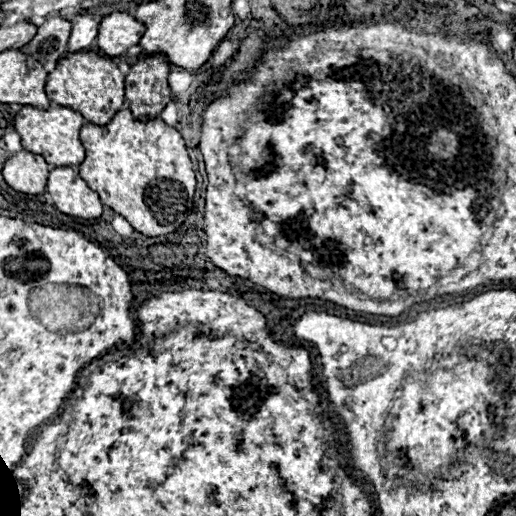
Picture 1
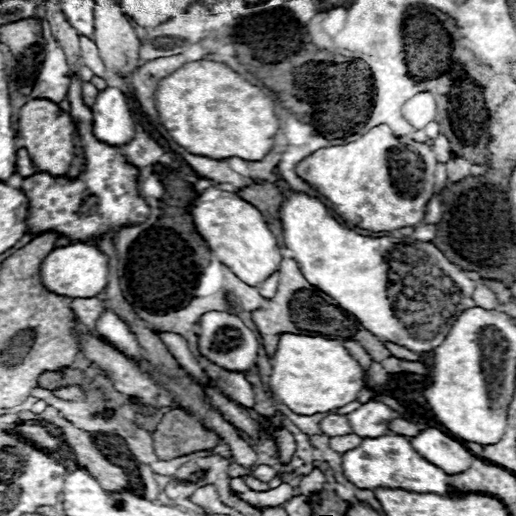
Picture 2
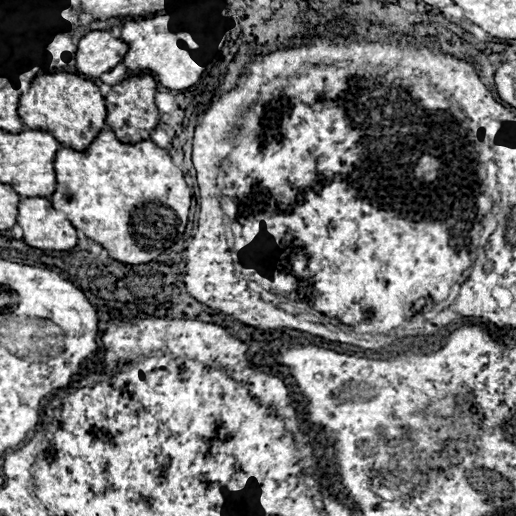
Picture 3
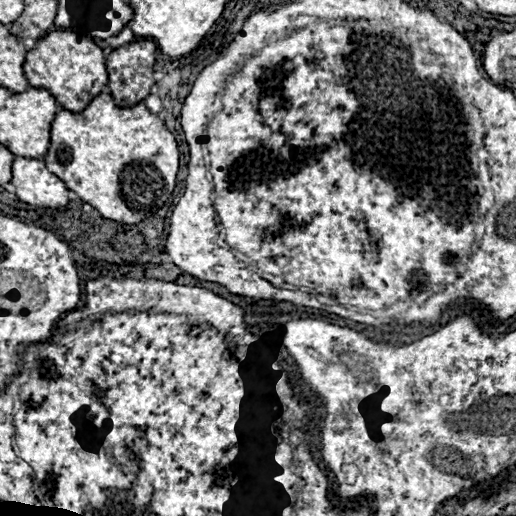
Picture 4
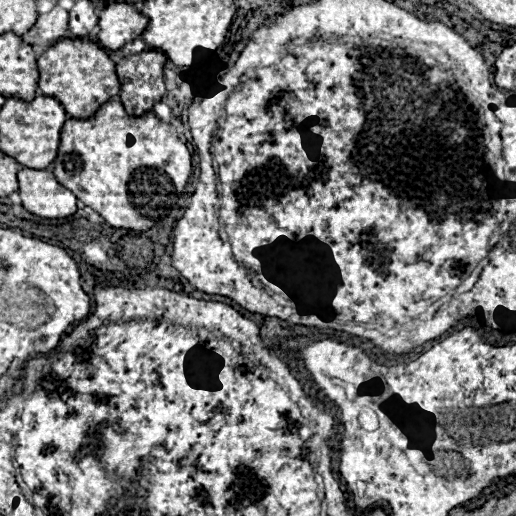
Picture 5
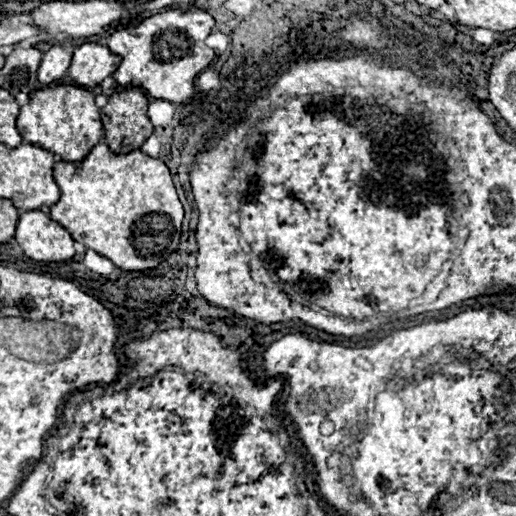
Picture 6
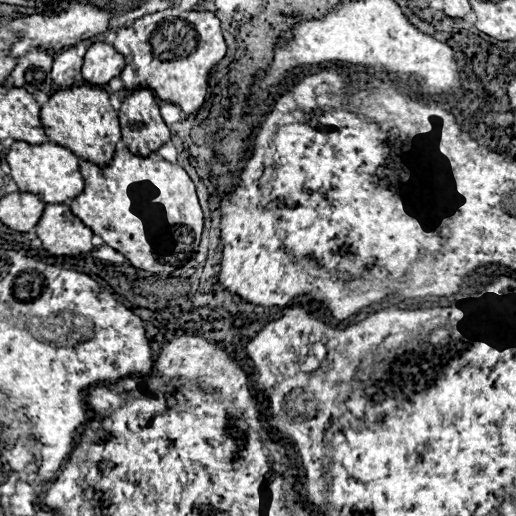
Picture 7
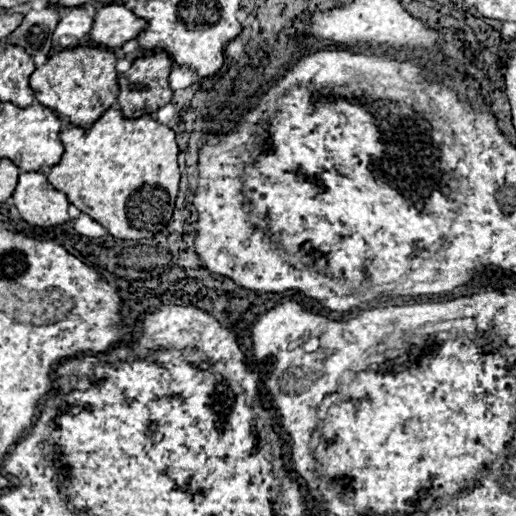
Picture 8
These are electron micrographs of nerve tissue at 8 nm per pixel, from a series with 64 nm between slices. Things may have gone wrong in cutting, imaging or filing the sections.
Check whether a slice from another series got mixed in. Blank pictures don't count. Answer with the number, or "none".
2

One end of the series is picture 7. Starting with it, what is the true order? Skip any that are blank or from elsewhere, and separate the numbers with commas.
7, 8, 6, 1, 3, 4, 5

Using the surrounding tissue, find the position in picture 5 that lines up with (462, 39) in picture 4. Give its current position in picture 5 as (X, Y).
(473, 52)

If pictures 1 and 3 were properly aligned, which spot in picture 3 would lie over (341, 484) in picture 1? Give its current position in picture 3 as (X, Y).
(314, 510)

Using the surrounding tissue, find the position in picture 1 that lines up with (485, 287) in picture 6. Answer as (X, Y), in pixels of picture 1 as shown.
(509, 266)

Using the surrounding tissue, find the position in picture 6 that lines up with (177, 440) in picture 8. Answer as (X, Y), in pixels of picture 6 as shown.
(184, 469)

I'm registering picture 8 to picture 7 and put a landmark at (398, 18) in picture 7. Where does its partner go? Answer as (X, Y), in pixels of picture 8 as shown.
(398, 0)

